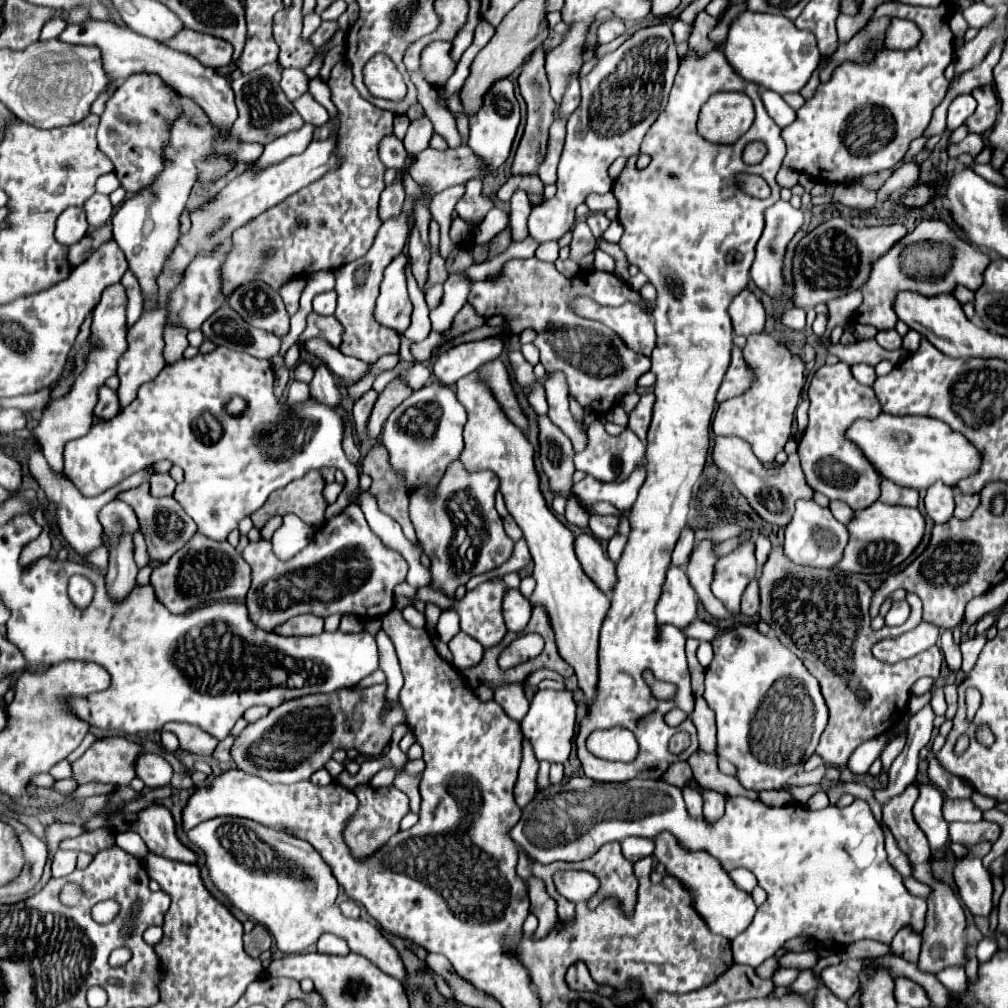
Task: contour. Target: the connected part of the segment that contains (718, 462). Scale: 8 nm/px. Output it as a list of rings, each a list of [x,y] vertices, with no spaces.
[[[715,437],[713,445],[713,465],[727,473],[741,495],[747,497],[749,505],[757,511],[757,515],[773,525],[785,527],[791,521],[793,515],[793,505],[799,499],[813,499],[813,489],[807,487],[803,479],[803,471],[799,465],[799,455],[793,453],[787,457],[787,461],[781,467],[763,467],[759,461],[753,459],[753,451],[747,447],[747,443],[739,437]]]

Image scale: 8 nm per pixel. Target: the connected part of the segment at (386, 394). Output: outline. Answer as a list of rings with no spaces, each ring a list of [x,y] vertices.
[[[391,381],[377,397],[369,421],[367,421],[367,435],[369,439],[377,439],[383,431],[383,423],[387,421],[387,415],[391,415],[391,411],[403,403],[403,399],[407,399],[411,395],[411,391],[407,391],[407,387],[403,387],[403,383],[395,383]]]

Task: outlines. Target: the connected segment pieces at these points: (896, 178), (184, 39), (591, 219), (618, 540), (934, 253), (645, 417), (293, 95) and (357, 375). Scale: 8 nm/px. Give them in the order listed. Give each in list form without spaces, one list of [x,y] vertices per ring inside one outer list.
[[[909,163],[899,167],[891,179],[881,187],[881,191],[877,193],[877,199],[883,203],[883,195],[891,195],[891,191],[899,191],[899,187],[909,187],[911,183],[915,183],[919,179],[919,165],[917,163]]]
[[[183,29],[179,31],[179,35],[175,35],[175,39],[171,39],[171,43],[165,43],[171,49],[189,53],[193,57],[197,57],[203,65],[209,67],[225,67],[229,63],[233,63],[233,47],[231,43],[205,35],[205,33],[197,33],[191,29]]]
[[[591,213],[591,215],[587,217],[587,223],[589,223],[595,239],[599,239],[599,237],[605,233],[605,229],[609,227],[609,219],[607,219],[603,213]]]
[[[615,537],[615,539],[611,539],[609,541],[609,547],[607,547],[607,555],[609,555],[609,559],[613,561],[613,563],[617,563],[619,561],[619,557],[621,557],[621,553],[623,553],[623,547],[625,547],[625,543],[627,543],[627,537]]]
[[[927,219],[921,221],[913,231],[899,239],[883,257],[871,263],[871,275],[861,287],[863,303],[855,309],[853,319],[861,325],[873,325],[877,331],[895,329],[899,321],[893,311],[893,301],[899,291],[915,291],[927,297],[953,293],[957,285],[977,291],[983,285],[983,271],[991,263],[989,255],[977,245],[961,239],[945,221]]]
[[[645,393],[645,395],[641,395],[641,401],[637,403],[637,407],[629,413],[627,427],[631,427],[631,431],[635,431],[635,435],[639,435],[639,439],[643,439],[643,441],[647,437],[647,429],[649,429],[649,423],[651,423],[653,403],[655,403],[655,395]]]
[[[283,69],[283,77],[281,77],[281,89],[287,95],[289,101],[295,101],[297,97],[301,97],[309,87],[309,79],[303,71],[299,69]]]
[[[309,339],[305,345],[303,345],[309,353],[321,357],[329,369],[341,377],[343,381],[347,381],[347,385],[353,385],[357,383],[361,377],[365,377],[371,369],[371,363],[363,363],[361,359],[355,359],[355,357],[347,357],[343,355],[339,349],[327,345],[323,339]]]

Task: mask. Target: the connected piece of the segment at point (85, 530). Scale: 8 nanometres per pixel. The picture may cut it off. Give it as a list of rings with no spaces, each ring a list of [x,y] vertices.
[[[33,451],[29,453],[29,471],[31,475],[35,477],[35,481],[39,483],[39,487],[43,489],[43,493],[47,495],[49,503],[53,503],[57,509],[55,509],[55,515],[57,515],[57,523],[59,523],[59,529],[61,529],[61,535],[65,537],[65,541],[79,553],[79,555],[85,555],[89,551],[93,551],[95,547],[103,545],[103,527],[97,519],[97,513],[101,511],[101,507],[109,501],[115,499],[115,495],[119,495],[121,491],[125,489],[131,489],[131,487],[137,487],[145,481],[149,481],[151,477],[151,469],[143,469],[143,471],[137,471],[135,475],[127,477],[125,481],[121,481],[119,485],[107,489],[105,493],[101,493],[99,497],[85,497],[77,491],[77,487],[63,475],[63,473],[57,473],[49,467],[49,463],[45,461],[45,457],[41,455],[41,451]]]

